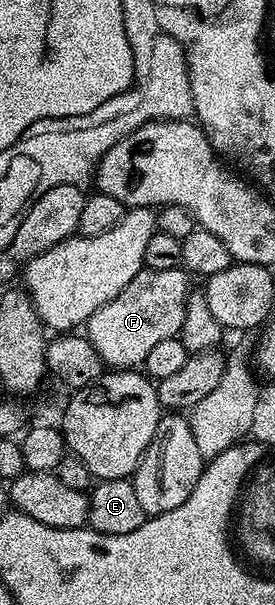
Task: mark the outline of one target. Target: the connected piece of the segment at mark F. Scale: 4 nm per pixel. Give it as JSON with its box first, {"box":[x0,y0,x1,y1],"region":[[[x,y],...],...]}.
{"box":[86,267,190,369],"region":[[[183,267],[174,270],[144,268],[119,294],[110,298],[110,302],[90,314],[86,337],[109,369],[139,369],[157,342],[180,335],[190,291],[188,280],[189,273]]]}

